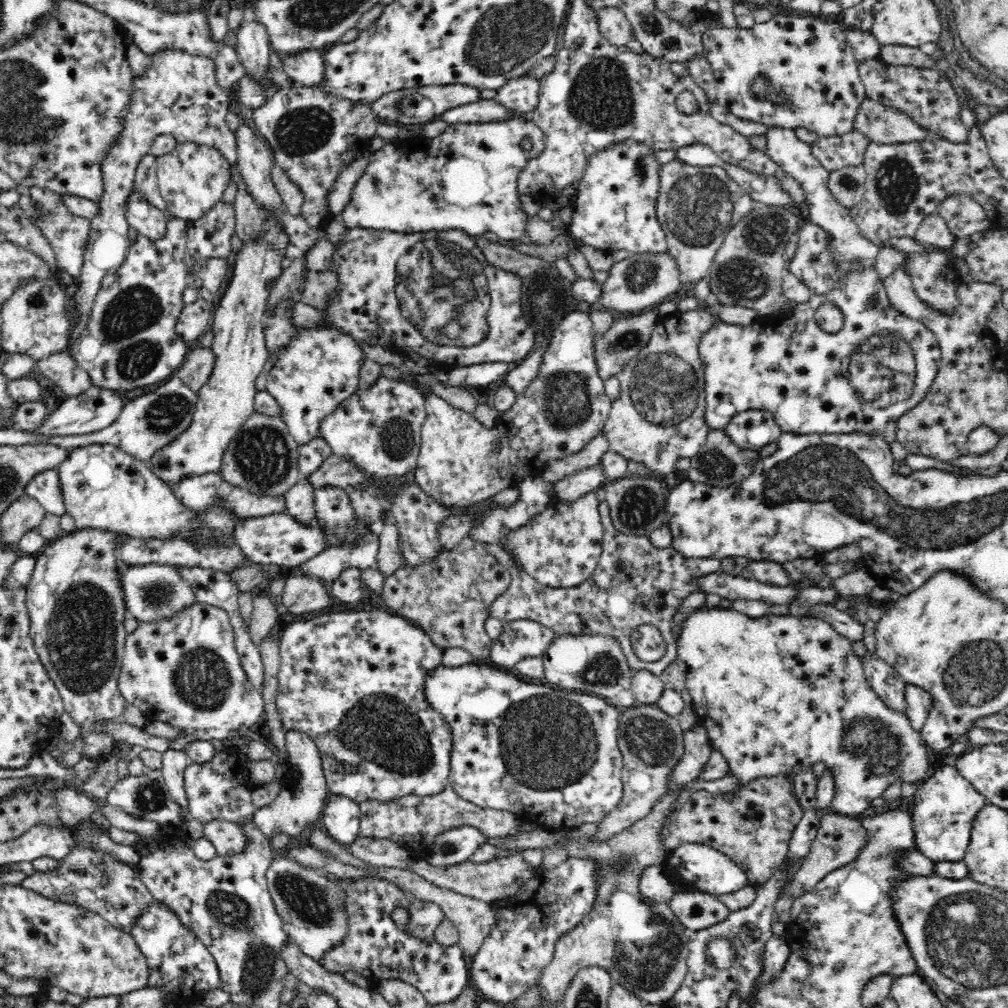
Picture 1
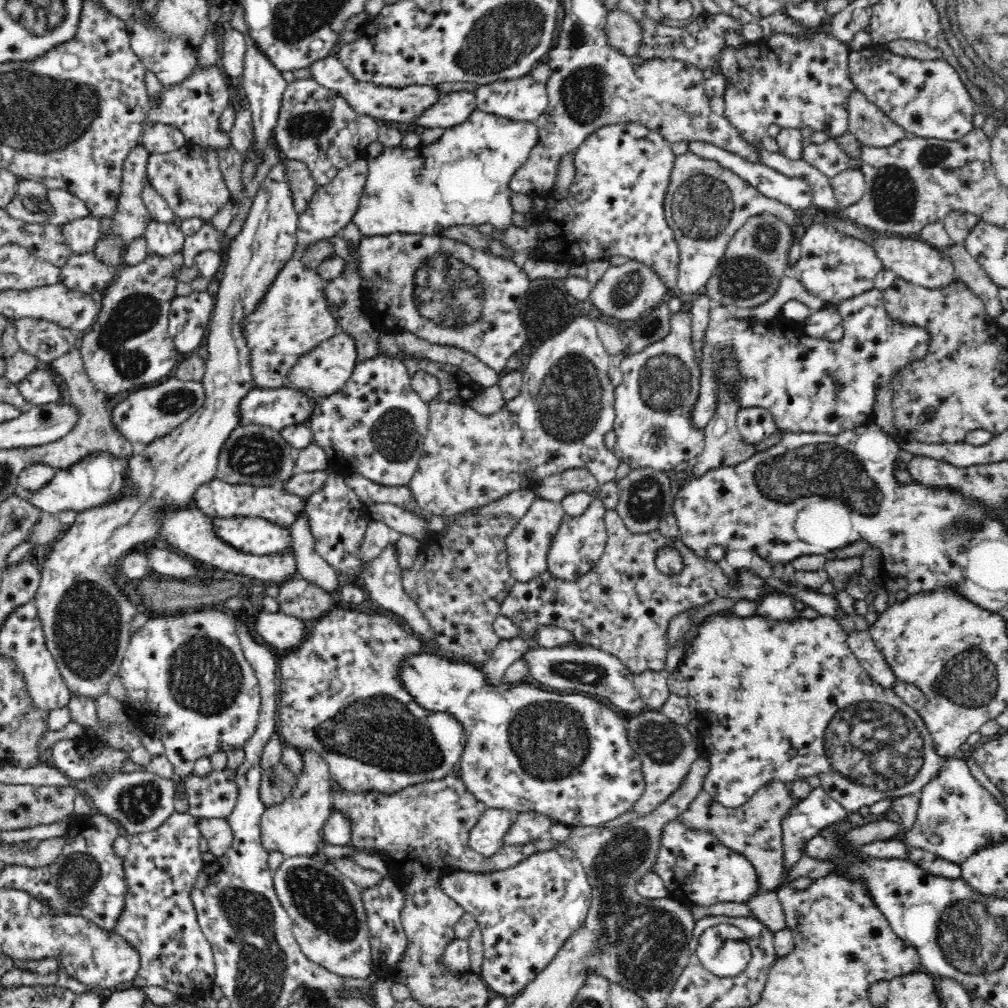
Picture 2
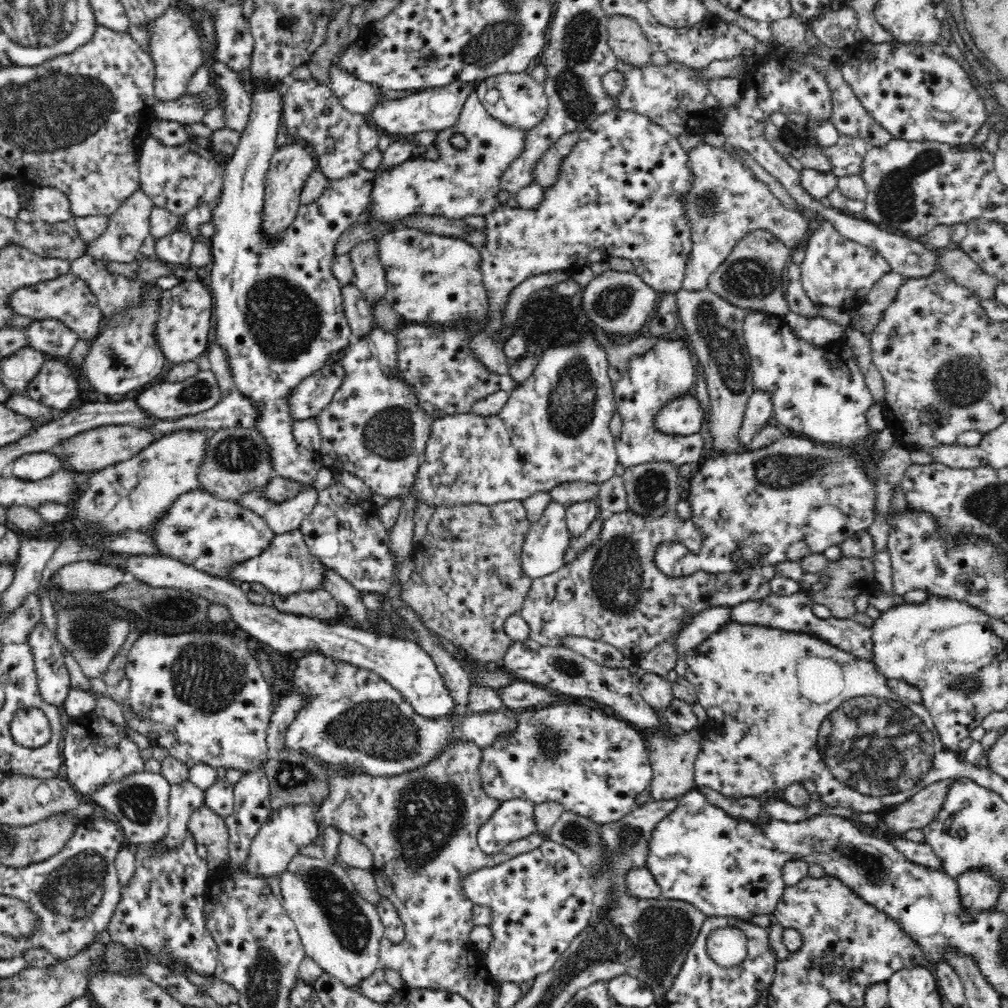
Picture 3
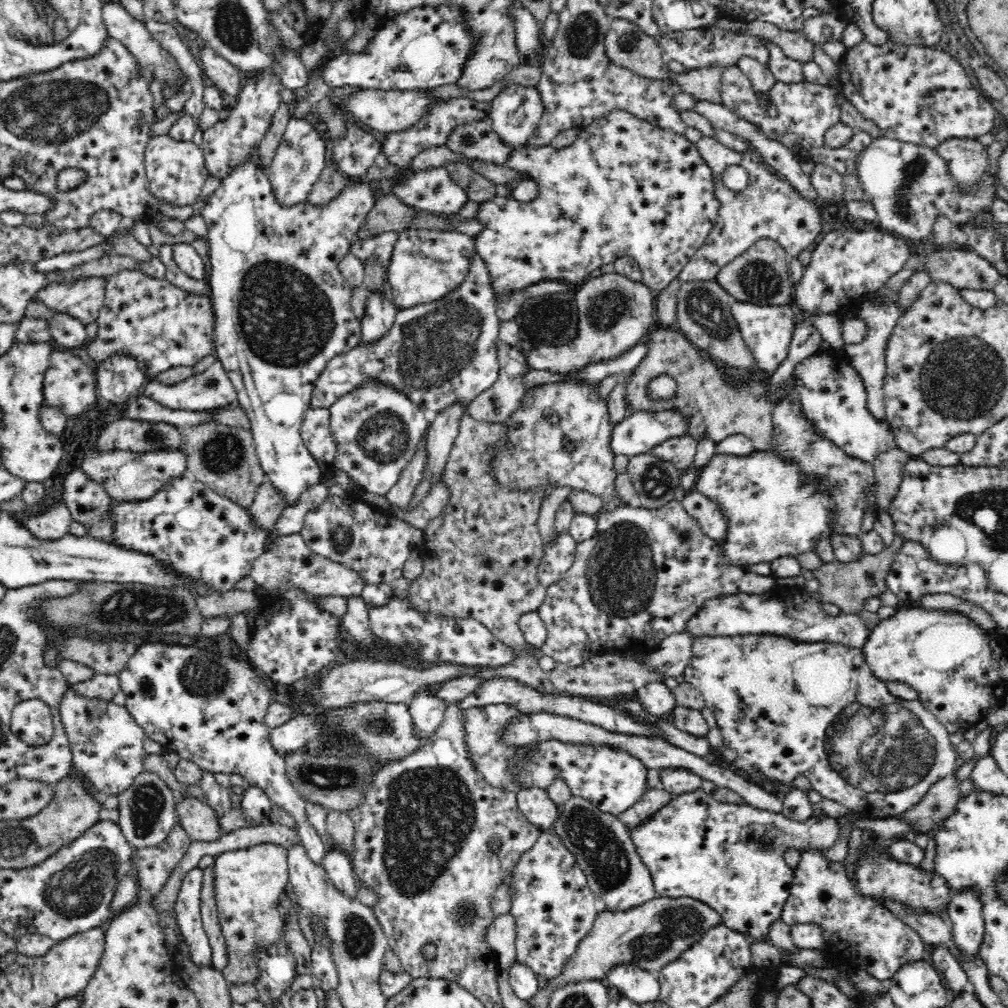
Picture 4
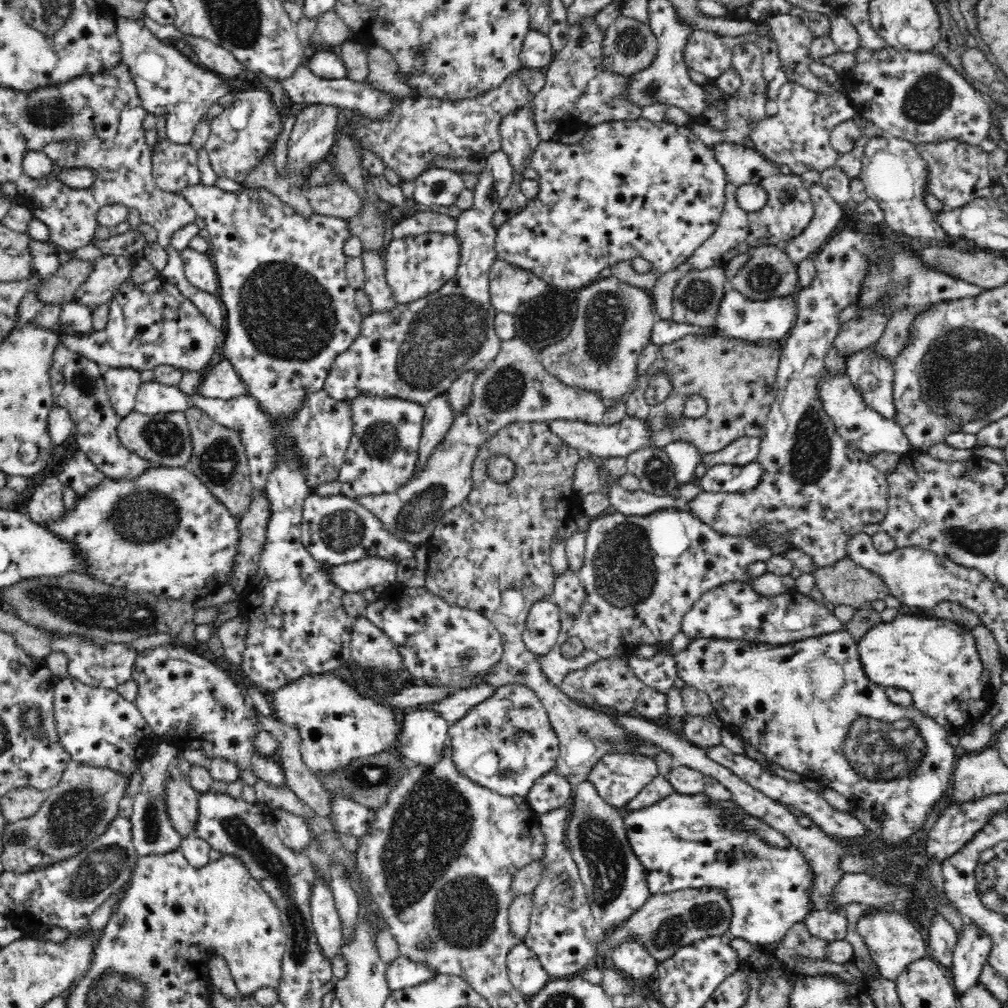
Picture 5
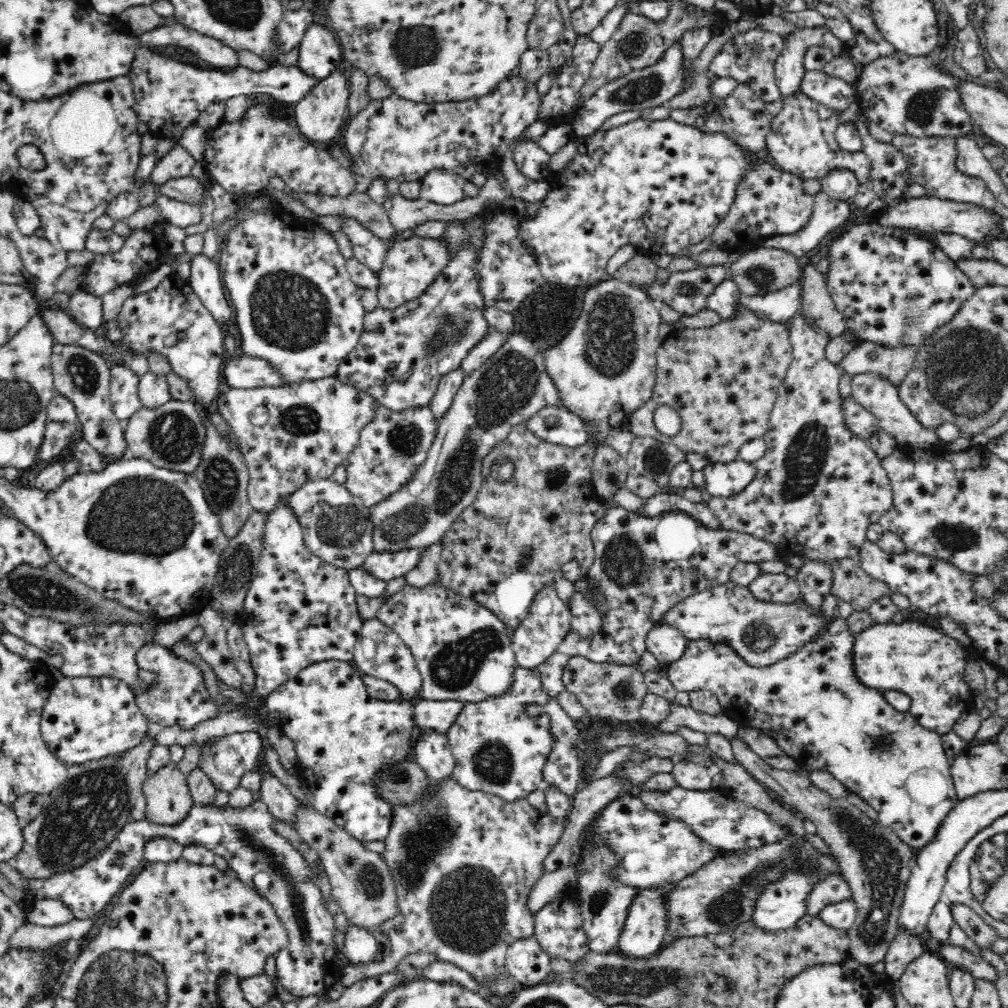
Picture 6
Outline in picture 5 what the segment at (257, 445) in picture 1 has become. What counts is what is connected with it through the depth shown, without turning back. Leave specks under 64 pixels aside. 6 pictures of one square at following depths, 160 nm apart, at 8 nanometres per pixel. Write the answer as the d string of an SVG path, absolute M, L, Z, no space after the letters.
M200 409L185 410L184 417L190 427L190 439L192 439L192 456L190 456L188 469L192 471L218 498L220 503L238 517L248 511L255 494L250 482L247 452L241 441L240 433L233 428L226 428Z

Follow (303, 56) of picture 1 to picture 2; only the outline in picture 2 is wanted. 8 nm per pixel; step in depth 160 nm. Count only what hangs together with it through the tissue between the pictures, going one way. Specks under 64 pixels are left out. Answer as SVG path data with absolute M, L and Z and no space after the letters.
M333 53L314 60L308 69L310 69L310 79L343 96L356 112L369 114L382 120L412 124L425 110L435 105L435 102L444 94L437 85L412 85L399 89L356 81Z

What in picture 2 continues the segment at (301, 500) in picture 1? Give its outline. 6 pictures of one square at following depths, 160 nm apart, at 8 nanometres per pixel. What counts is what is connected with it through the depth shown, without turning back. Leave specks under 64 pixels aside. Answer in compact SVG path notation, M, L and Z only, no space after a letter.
M306 510L296 516L296 520L291 524L290 529L297 562L296 574L317 584L326 592L334 592L336 596L338 588L340 588L338 571L317 553L315 538L310 530Z

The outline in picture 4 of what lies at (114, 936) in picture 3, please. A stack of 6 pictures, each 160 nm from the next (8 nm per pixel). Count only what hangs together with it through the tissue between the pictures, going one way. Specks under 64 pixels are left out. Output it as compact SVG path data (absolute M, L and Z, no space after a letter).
M196 867L182 878L174 909L180 936L188 945L192 962L201 967L210 967L212 947L201 919L203 871Z

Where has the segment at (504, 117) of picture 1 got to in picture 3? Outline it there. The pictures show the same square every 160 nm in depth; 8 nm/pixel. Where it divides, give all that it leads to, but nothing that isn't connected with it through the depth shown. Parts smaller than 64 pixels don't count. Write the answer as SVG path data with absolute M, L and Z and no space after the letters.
M454 81L443 87L428 89L405 98L384 101L368 116L370 122L380 131L388 134L416 134L424 131L437 132L454 126L459 119L466 99L472 95L474 85L468 82Z

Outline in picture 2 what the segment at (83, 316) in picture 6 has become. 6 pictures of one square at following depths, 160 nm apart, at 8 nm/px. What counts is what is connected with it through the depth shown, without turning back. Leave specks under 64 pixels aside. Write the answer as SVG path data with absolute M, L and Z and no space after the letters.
M24 316L12 319L12 323L20 350L34 356L42 366L78 348L79 334L55 322Z

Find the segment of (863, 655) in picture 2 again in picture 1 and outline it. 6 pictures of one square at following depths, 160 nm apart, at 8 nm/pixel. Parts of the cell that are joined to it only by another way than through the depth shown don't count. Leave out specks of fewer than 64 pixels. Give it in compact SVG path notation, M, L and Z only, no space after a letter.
M866 653L861 661L865 677L871 684L874 693L890 710L906 715L908 706L905 699L905 686L907 684L896 669L883 661L877 653L873 655Z

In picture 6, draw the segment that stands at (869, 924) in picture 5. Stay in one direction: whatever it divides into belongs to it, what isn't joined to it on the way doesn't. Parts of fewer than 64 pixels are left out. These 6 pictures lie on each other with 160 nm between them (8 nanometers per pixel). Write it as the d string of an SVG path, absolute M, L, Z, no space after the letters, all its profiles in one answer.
M898 926L896 936L884 954L886 976L892 980L893 984L898 984L907 966L922 954L924 949L917 935Z

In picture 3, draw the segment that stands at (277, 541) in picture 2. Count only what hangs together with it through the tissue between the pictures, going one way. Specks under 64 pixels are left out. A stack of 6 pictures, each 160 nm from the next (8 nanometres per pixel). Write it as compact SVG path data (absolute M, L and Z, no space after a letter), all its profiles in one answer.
M204 489L181 494L155 525L152 539L166 556L195 566L209 575L228 578L228 566L264 552L276 536L264 518L241 508L237 502L216 499Z

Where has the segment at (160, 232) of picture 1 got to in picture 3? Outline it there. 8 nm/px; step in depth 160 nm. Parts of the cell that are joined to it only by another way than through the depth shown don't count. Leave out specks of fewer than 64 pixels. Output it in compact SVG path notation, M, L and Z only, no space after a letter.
M181 227L167 236L155 238L155 259L173 267L187 267L194 244L194 238Z

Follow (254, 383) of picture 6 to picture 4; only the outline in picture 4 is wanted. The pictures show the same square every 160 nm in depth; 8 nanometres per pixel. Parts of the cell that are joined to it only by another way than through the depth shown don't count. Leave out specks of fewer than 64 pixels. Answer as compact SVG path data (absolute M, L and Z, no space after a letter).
M219 361L214 362L205 372L196 373L174 385L158 382L154 378L145 384L142 394L172 410L198 411L237 403L234 385L230 382L226 370Z

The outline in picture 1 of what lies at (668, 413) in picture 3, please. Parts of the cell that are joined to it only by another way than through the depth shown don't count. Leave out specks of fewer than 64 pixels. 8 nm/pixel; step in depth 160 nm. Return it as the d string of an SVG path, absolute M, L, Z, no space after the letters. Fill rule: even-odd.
M768 125L766 132L763 134L764 139L766 139L766 144L764 150L766 155L778 163L778 166L782 168L782 171L789 174L790 177L795 178L802 191L804 191L804 203L803 208L805 215L808 216L810 224L816 224L818 227L822 228L829 237L829 244L827 245L827 250L829 250L829 258L831 262L837 266L840 278L838 278L837 286L827 294L813 295L807 302L798 303L795 309L788 310L787 312L782 312L778 316L764 316L763 318L756 318L752 324L749 325L728 325L720 319L716 318L717 323L715 327L712 327L708 332L705 332L700 339L699 344L699 355L701 359L701 364L704 370L705 377L705 419L708 426L715 429L724 429L726 424L730 422L730 419L738 413L744 412L745 410L767 410L772 413L776 424L781 428L781 431L790 432L794 434L868 434L870 435L880 435L886 443L890 444L895 440L897 435L897 422L898 419L906 412L912 410L918 404L925 399L928 394L934 379L938 374L940 368L941 360L941 350L934 336L934 333L920 320L914 318L908 318L904 316L901 312L896 311L890 300L888 299L887 293L885 292L885 287L883 286L883 279L876 273L876 260L878 254L880 254L880 249L876 247L870 240L862 237L858 226L854 223L853 218L849 215L849 209L842 206L835 198L834 195L828 189L829 172L822 166L822 163L812 154L810 145L808 143L802 142L794 134L794 129L780 127L776 125ZM876 297L880 301L880 307L876 312L873 312L871 308L868 307L868 300L870 298ZM825 303L833 303L835 306L840 308L843 312L843 325L840 330L836 333L830 333L823 331L815 321L814 312L816 308L824 305Z

